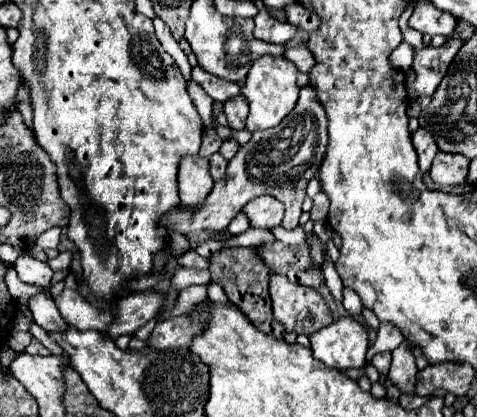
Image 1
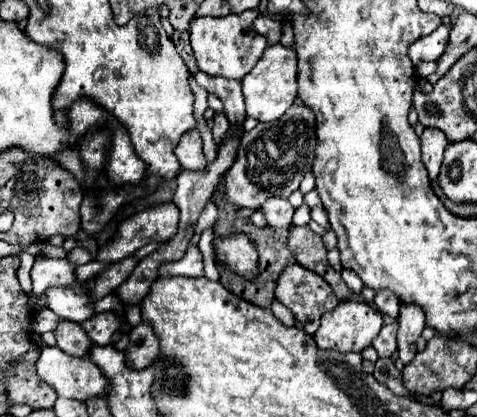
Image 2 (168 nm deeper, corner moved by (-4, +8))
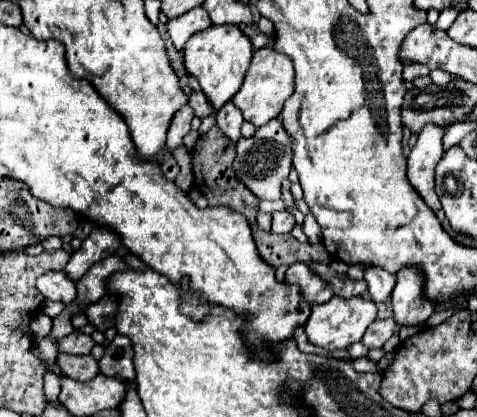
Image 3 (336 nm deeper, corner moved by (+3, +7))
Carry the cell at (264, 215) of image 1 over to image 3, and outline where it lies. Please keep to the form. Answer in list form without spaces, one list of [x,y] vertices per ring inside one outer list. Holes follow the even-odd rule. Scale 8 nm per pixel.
[[[288,211],[274,213],[272,217],[274,217],[274,221],[272,221],[272,231],[274,233],[290,233],[294,229],[294,225],[296,225],[294,215],[288,213]]]

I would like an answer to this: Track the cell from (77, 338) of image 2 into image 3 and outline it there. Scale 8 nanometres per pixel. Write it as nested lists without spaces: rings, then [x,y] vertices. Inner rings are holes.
[[[60,353],[58,357],[58,365],[64,371],[64,375],[68,375],[74,381],[90,381],[94,379],[100,371],[98,371],[98,361],[92,355],[84,355],[84,357],[76,357],[76,355],[66,355]]]

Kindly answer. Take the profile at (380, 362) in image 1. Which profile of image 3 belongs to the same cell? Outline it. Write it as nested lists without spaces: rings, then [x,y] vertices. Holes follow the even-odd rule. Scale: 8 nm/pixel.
[[[376,319],[364,333],[362,337],[362,343],[368,347],[368,349],[374,349],[374,347],[382,347],[394,333],[394,327],[396,327],[396,321],[394,319]]]

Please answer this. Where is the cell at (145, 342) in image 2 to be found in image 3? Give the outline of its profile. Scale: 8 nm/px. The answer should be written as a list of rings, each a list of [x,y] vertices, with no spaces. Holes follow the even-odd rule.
[[[116,335],[114,341],[106,347],[98,365],[100,365],[100,373],[106,377],[118,377],[124,383],[134,381],[132,343],[126,337]]]

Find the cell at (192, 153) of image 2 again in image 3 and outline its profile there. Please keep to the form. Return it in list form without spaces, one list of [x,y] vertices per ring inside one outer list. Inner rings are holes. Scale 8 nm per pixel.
[[[184,105],[174,117],[172,117],[172,125],[168,127],[168,149],[176,149],[178,145],[182,145],[182,137],[190,131],[190,121],[194,117],[194,111],[190,105]]]

